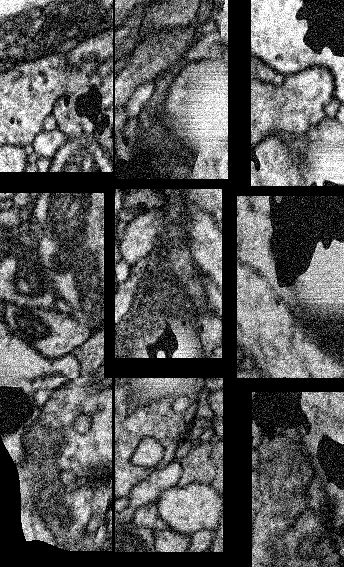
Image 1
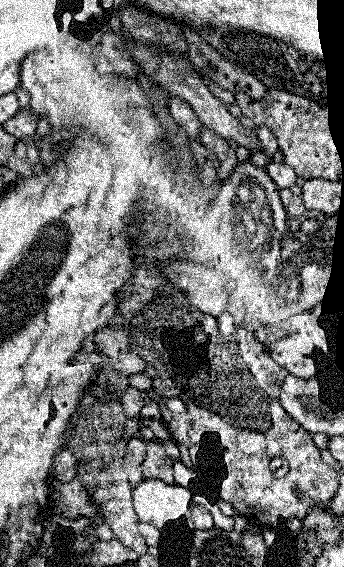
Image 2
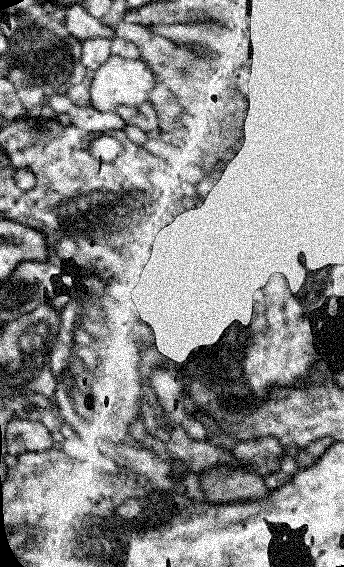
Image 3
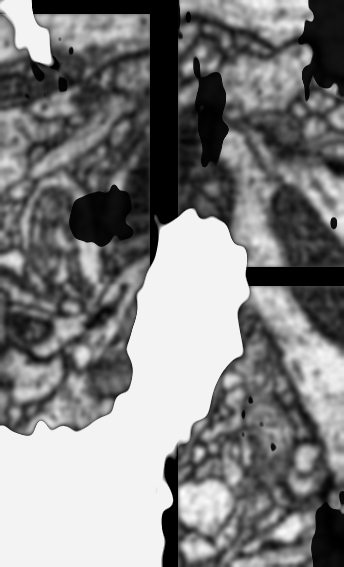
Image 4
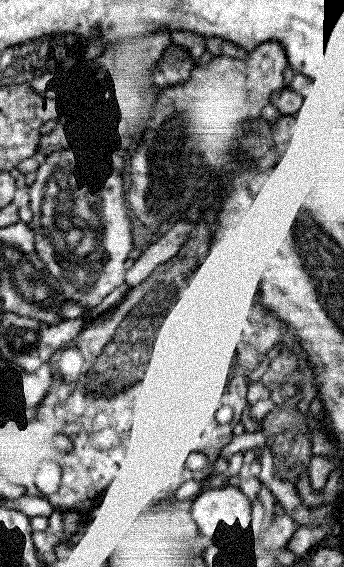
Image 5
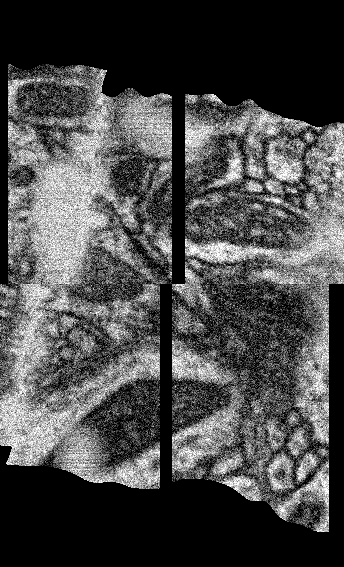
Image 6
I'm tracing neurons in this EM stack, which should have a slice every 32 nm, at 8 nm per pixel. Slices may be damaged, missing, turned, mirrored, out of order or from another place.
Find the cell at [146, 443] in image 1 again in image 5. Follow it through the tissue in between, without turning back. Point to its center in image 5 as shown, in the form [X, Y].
[194, 461]

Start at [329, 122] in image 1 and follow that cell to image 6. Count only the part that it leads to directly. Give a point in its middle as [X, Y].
[296, 440]

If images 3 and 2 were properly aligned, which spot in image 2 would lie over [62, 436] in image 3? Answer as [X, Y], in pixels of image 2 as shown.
[292, 189]

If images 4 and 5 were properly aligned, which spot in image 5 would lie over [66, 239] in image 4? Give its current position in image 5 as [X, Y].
[91, 214]

